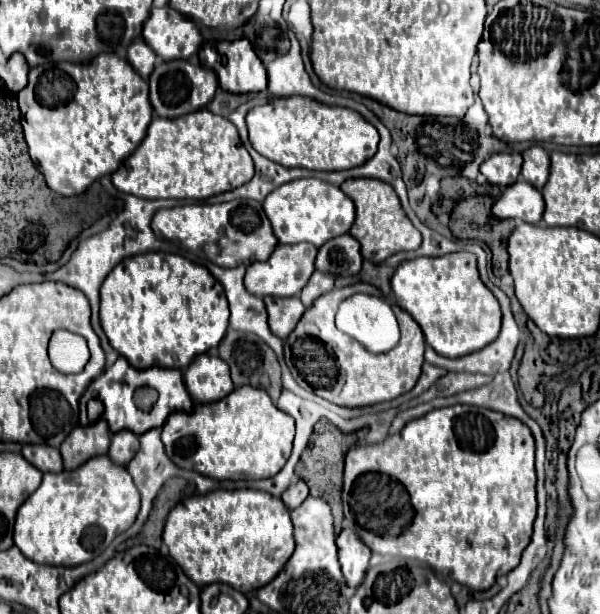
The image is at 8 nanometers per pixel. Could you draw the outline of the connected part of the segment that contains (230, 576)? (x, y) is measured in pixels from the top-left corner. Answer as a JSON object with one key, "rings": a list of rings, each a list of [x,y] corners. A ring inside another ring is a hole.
{"rings":[[[247,488],[213,490],[181,500],[167,516],[163,542],[199,588],[221,582],[241,594],[269,584],[295,550],[293,526],[283,500]]]}

